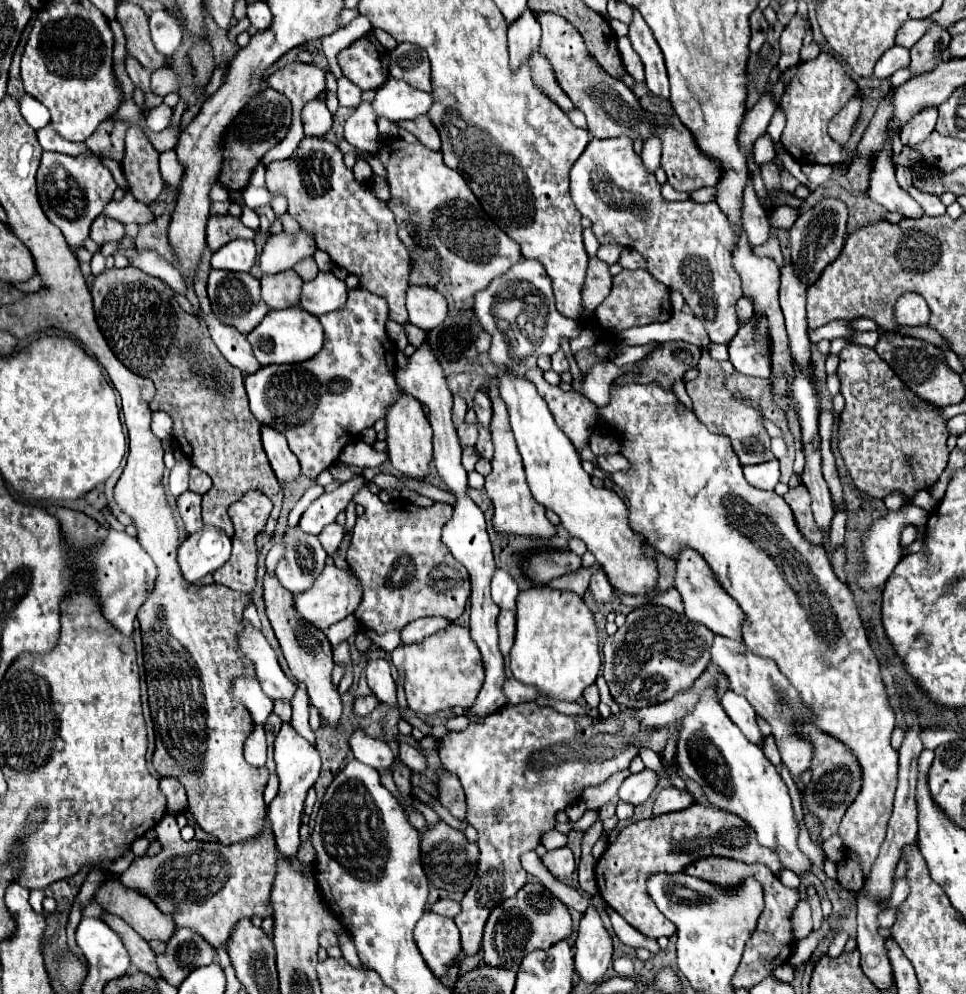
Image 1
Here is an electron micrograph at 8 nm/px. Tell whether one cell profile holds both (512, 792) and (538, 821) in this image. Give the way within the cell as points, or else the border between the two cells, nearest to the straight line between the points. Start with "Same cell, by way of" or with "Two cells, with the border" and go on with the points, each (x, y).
Same cell, by way of (530, 807)

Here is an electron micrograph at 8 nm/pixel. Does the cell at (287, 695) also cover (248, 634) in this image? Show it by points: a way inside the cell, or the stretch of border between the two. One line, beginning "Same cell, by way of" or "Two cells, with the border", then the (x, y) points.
Same cell, by way of (268, 664)

